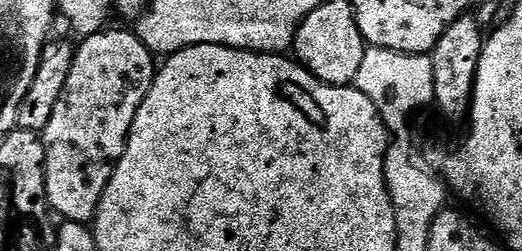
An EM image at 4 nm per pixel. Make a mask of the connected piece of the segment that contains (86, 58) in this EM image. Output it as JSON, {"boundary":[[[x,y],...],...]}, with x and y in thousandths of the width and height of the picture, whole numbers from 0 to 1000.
{"boundary":[[[209,108],[153,171],[157,179],[149,175],[140,215],[121,378],[113,378],[98,490],[90,490],[77,550],[86,578],[86,793],[96,837],[125,880],[170,888],[184,865],[186,813],[193,805],[197,761],[205,729],[213,729],[213,697],[239,614],[251,490],[259,490],[259,458],[293,343],[297,227],[264,155],[261,127],[247,120],[245,131],[239,116]]]}

